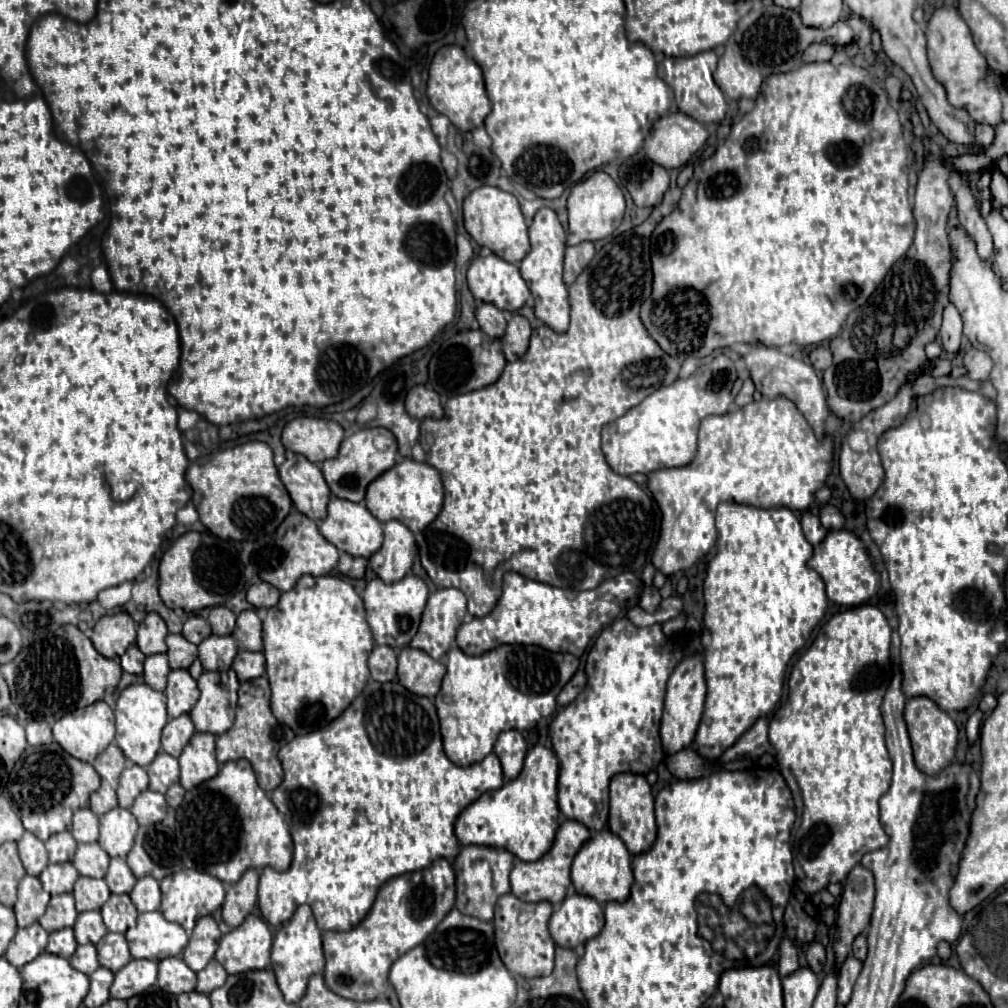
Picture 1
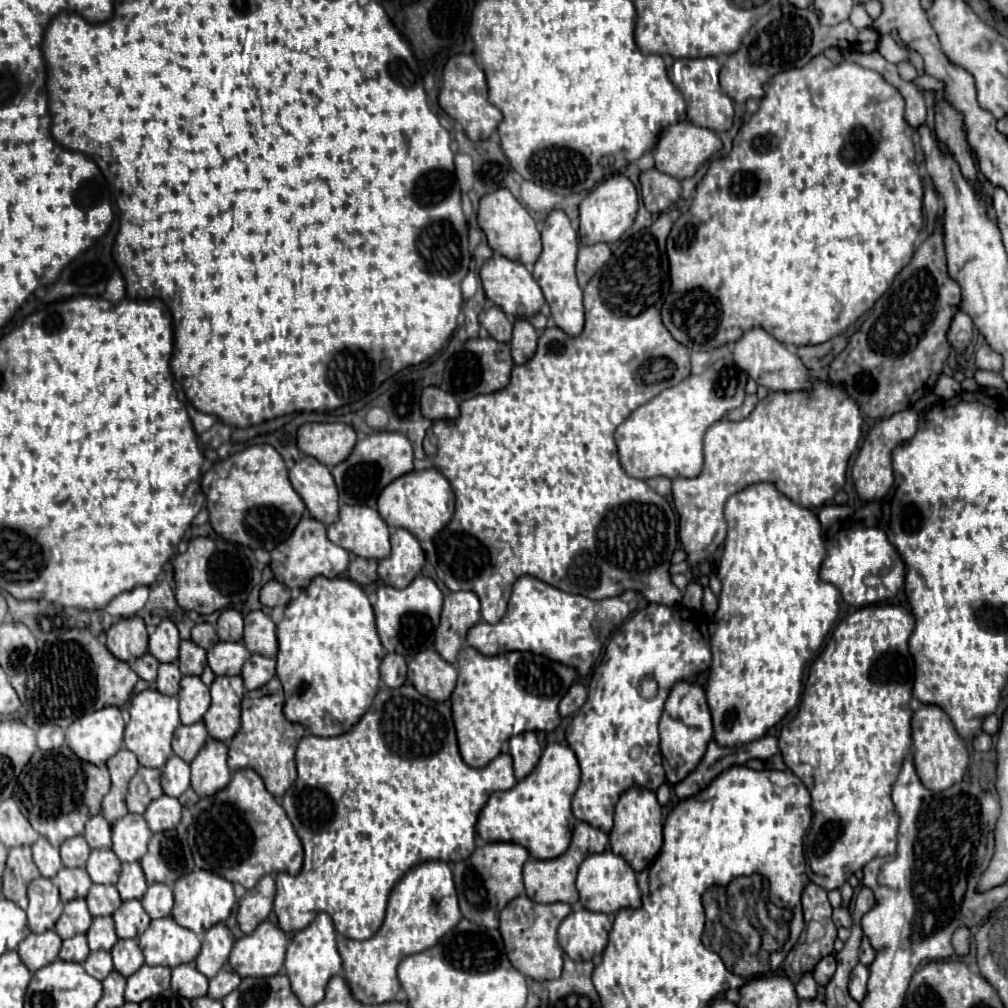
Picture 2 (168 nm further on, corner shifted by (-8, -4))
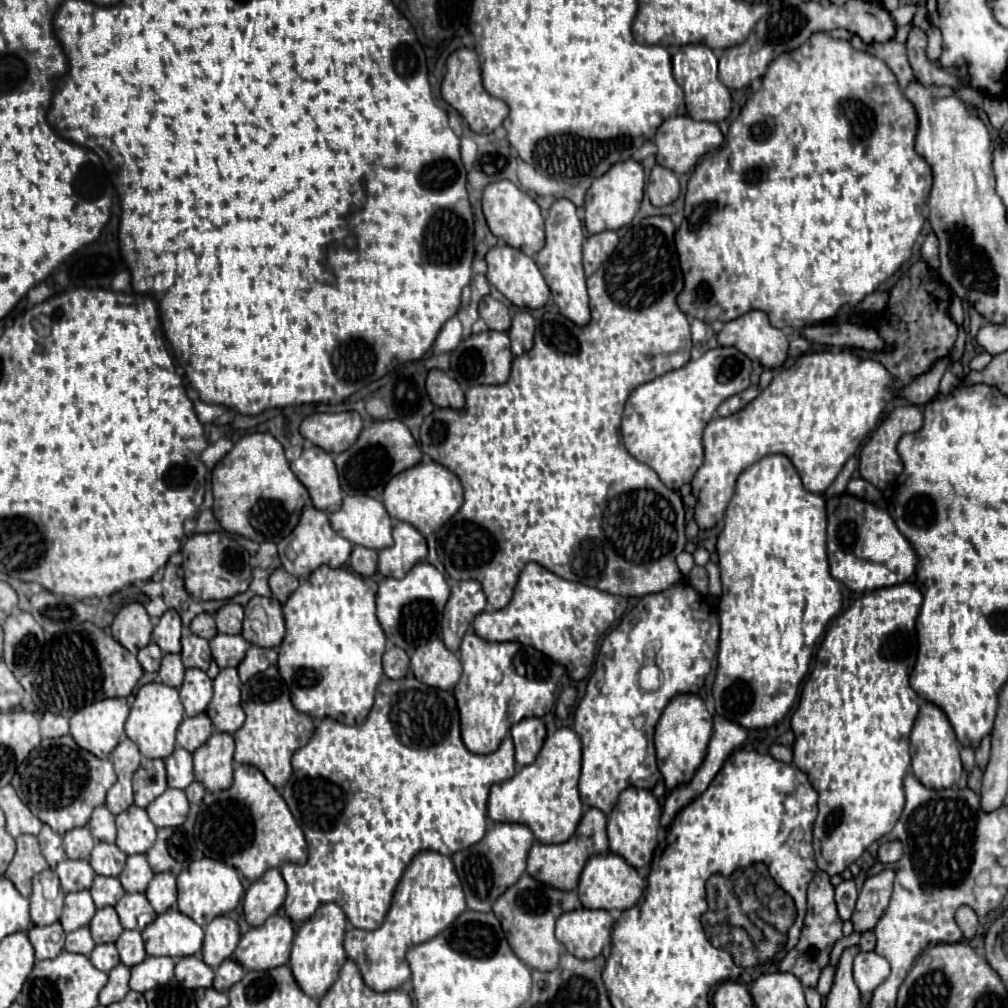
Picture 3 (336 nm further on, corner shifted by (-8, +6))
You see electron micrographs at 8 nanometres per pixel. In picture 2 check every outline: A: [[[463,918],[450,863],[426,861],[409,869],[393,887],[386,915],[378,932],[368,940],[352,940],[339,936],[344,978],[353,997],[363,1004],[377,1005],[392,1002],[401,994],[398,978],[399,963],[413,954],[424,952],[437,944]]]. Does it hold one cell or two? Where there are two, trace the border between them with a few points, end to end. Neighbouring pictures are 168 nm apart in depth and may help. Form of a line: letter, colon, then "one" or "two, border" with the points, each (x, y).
A: one

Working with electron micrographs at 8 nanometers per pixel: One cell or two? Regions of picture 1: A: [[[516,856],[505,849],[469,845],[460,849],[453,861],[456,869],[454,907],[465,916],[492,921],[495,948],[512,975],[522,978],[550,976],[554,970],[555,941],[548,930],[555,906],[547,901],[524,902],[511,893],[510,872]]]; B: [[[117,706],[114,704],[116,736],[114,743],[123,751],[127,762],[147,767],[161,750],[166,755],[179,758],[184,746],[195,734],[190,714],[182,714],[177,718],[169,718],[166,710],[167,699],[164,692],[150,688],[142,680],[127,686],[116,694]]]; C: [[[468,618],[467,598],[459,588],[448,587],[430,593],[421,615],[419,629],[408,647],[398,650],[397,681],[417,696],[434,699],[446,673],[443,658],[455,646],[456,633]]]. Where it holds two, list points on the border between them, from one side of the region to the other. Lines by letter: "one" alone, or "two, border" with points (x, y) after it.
A: two, border (510, 893), (504, 893), (496, 900), (492, 921)
B: two, border (169, 718), (161, 730), (159, 739), (161, 749)
C: two, border (408, 647), (415, 647), (425, 651), (434, 659), (442, 660)

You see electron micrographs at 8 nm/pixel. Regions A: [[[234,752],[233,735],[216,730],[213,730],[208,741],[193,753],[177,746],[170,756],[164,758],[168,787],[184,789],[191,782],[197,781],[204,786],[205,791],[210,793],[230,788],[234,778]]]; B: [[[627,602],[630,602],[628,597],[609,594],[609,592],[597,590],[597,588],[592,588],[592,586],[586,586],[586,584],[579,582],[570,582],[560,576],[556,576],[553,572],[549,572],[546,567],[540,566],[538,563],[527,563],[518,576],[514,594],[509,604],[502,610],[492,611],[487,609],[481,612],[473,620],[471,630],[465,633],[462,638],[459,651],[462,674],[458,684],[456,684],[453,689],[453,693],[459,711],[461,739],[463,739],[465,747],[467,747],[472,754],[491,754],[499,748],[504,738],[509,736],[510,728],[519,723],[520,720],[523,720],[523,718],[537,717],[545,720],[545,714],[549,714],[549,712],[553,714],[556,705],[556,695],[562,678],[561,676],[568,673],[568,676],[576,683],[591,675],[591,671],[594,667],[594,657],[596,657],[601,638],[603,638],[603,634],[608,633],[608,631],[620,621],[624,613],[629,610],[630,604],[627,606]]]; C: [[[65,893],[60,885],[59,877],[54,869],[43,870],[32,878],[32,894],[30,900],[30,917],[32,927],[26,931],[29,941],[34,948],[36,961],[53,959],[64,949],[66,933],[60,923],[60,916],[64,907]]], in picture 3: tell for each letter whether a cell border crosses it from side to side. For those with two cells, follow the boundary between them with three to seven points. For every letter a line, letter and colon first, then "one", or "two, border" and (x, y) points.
A: two, border (192, 753), (193, 767), (194, 780)
B: two, border (471, 630), (487, 641), (508, 640), (531, 645), (557, 663), (560, 663), (566, 672)
C: two, border (59, 921), (57, 920), (46, 925), (32, 925)

